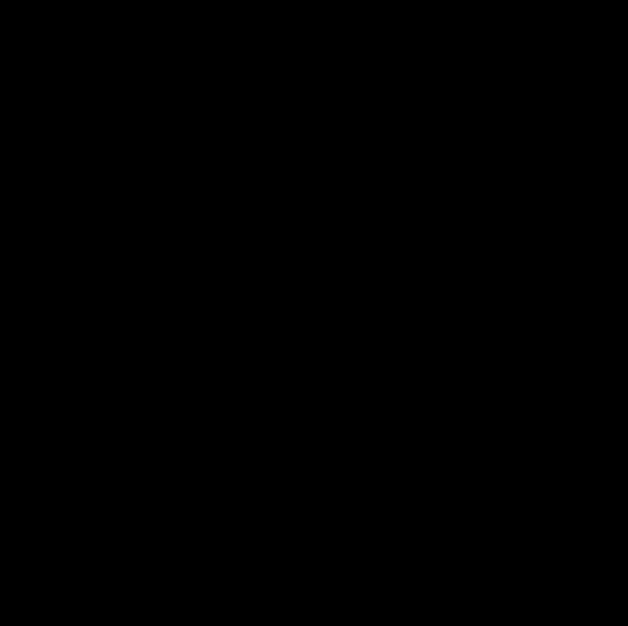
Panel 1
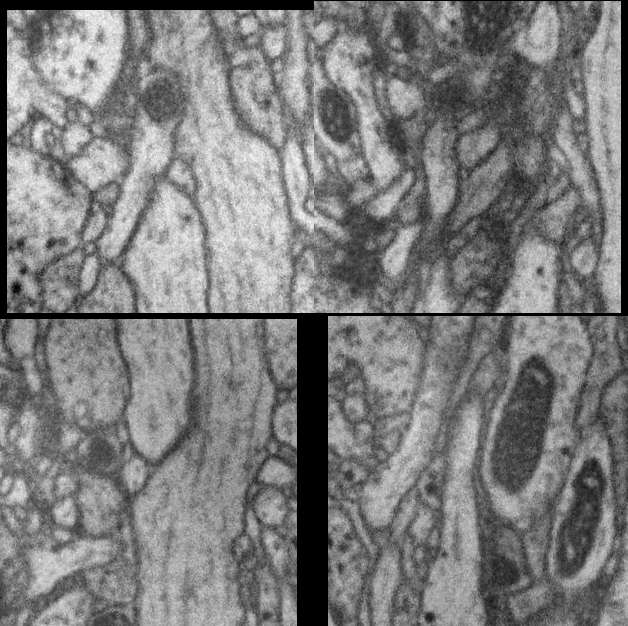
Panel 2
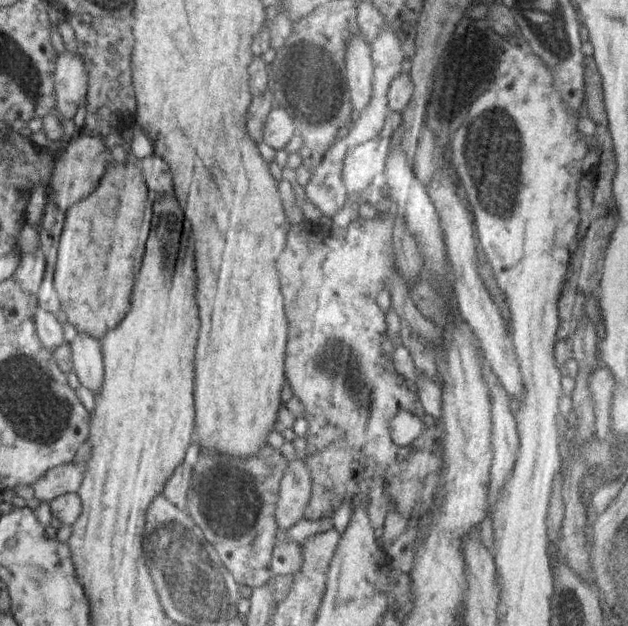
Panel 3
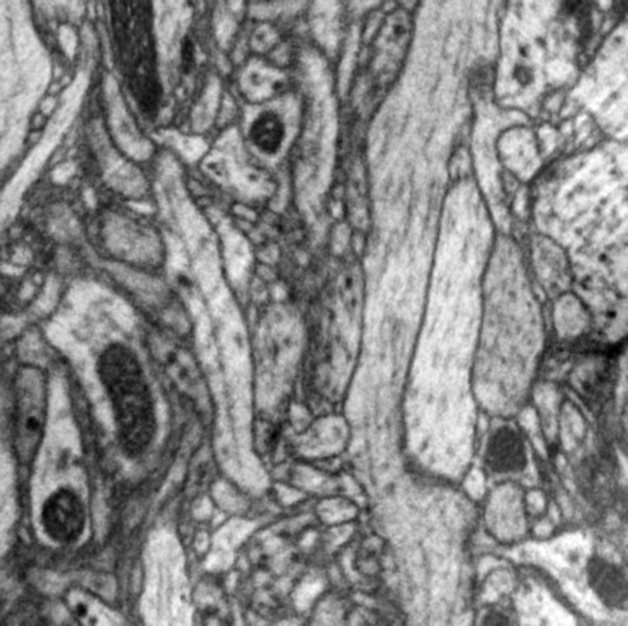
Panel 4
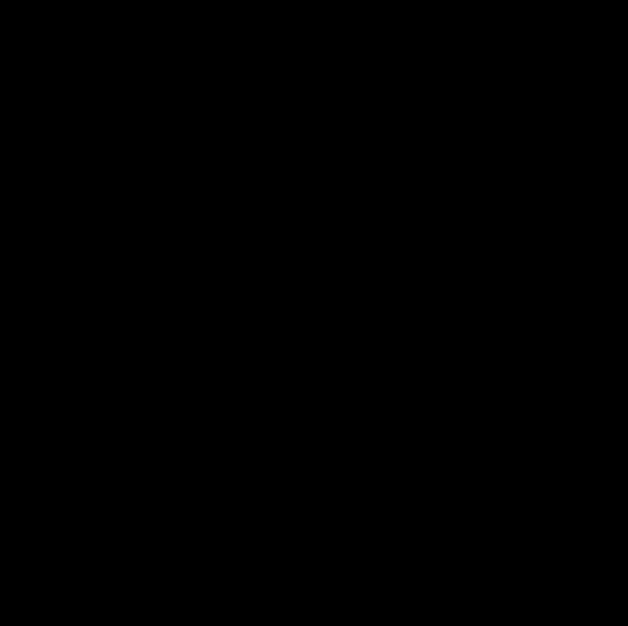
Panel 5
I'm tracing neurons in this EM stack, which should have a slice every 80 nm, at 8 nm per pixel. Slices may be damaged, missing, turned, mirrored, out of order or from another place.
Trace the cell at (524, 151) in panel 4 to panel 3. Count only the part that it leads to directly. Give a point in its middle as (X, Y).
(67, 478)

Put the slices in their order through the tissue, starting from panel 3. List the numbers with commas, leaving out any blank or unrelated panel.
3, 2, 4

